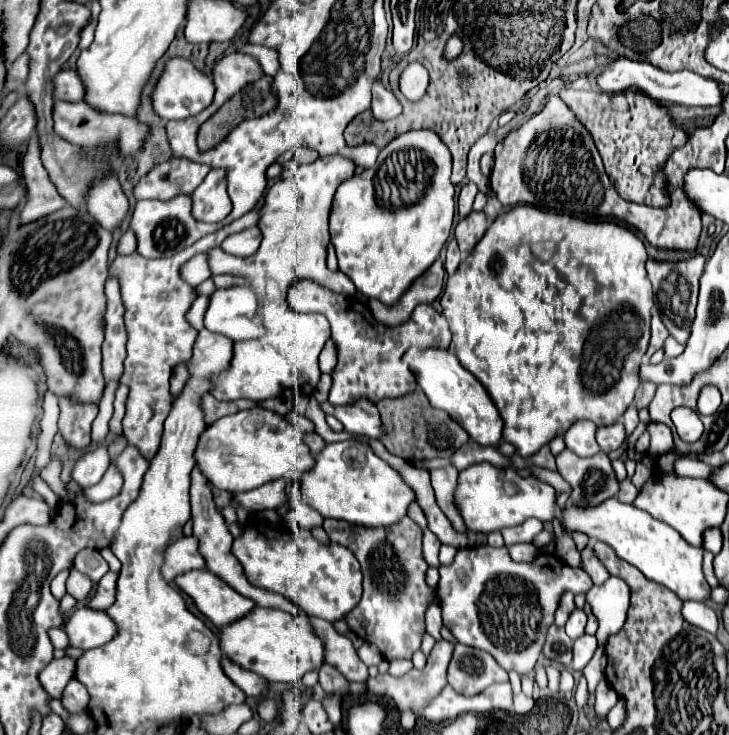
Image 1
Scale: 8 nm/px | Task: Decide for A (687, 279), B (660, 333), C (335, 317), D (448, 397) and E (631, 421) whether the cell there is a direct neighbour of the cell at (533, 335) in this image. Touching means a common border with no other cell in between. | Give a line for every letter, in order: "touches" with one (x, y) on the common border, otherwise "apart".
A: touches (650, 283)
B: touches (650, 324)
C: touches (449, 329)
D: touches (485, 390)
E: touches (625, 411)

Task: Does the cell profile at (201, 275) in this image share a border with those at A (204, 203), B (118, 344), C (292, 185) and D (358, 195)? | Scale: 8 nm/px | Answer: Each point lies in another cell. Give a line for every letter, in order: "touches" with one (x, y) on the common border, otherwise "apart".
A: apart
B: apart
C: touches (208, 265)
D: apart

